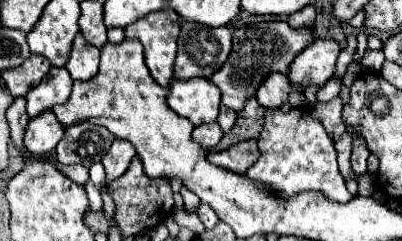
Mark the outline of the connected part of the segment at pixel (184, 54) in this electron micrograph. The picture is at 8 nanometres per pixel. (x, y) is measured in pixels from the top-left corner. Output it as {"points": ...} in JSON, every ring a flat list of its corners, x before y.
{"points":[[191,21,181,23,175,73,189,77,211,77,221,69,231,51,229,27,207,27]]}

